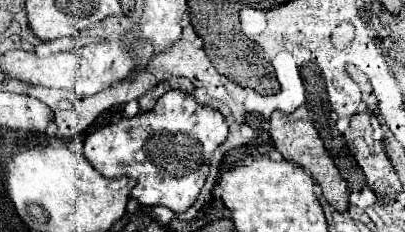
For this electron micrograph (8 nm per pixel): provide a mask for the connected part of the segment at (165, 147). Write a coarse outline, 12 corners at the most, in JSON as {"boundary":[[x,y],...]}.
{"boundary":[[167,91],[85,141],[145,207],[185,213],[227,137],[219,109]]}

